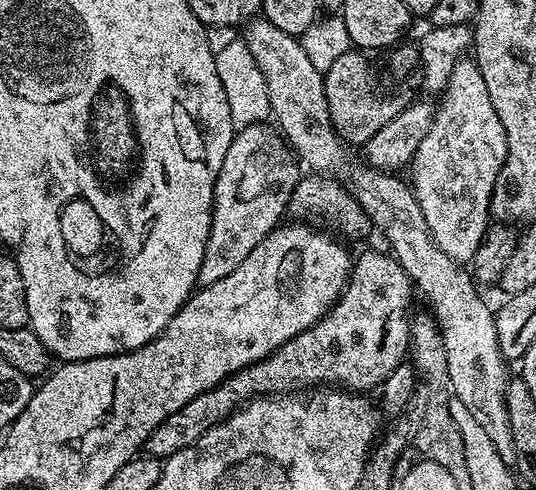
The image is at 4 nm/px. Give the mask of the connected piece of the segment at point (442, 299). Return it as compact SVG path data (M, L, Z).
M264 19L250 20L243 32L245 45L251 55L255 55L259 71L263 71L272 116L275 121L277 117L276 124L300 168L313 175L338 175L370 222L385 232L392 256L396 257L403 271L407 271L416 292L429 297L433 307L431 315L441 329L443 347L447 351L448 388L453 389L452 396L471 410L479 427L483 427L491 443L495 443L499 455L512 459L515 447L505 402L505 392L511 380L510 366L499 347L494 310L489 310L488 303L477 294L479 289L470 270L451 260L437 246L429 233L427 219L423 219L423 207L419 207L412 188L397 178L400 176L372 168L360 156L349 154L350 146L341 140L329 114L324 76L315 71L300 40L287 31L279 31L279 27Z

